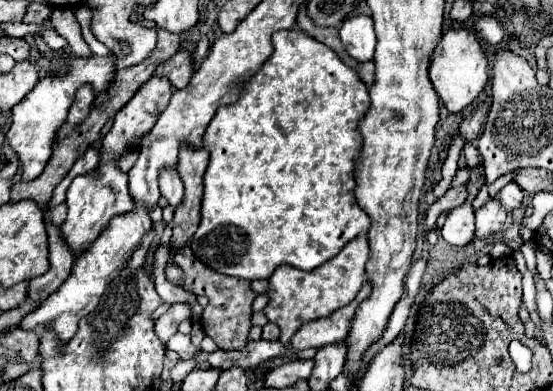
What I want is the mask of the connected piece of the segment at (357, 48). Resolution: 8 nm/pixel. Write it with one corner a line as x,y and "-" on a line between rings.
354,16
344,20
340,28
340,40
346,46
346,52
358,60
366,62
374,58
376,48
376,32
374,32
374,20
370,16

